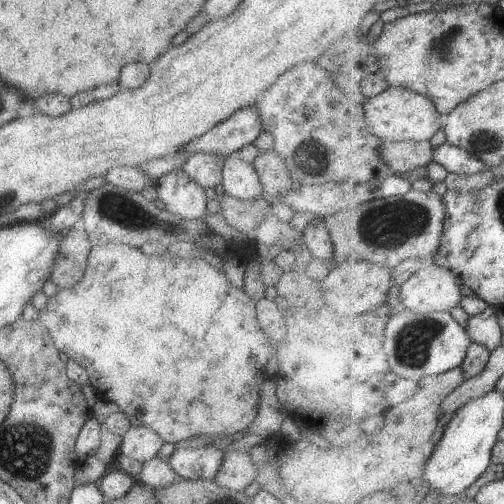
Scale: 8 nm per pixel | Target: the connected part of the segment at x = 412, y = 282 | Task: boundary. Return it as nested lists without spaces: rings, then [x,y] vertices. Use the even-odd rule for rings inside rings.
[[[432,262],[401,287],[400,307],[418,313],[450,311],[465,297],[462,296],[462,285],[452,269]]]

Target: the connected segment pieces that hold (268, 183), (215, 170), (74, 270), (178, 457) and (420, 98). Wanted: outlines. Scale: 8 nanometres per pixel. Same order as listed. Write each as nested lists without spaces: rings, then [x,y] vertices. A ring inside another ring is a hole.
[[[274,150],[262,151],[252,163],[265,195],[279,196],[294,188],[284,160]]]
[[[195,153],[190,155],[183,172],[205,190],[221,185],[223,163],[226,158],[216,153]]]
[[[80,225],[68,230],[61,240],[51,281],[60,289],[75,287],[87,269],[92,246],[87,232]]]
[[[218,442],[201,448],[177,449],[171,454],[168,464],[182,479],[212,481],[225,458],[222,449]]]
[[[390,87],[378,96],[365,100],[367,117],[373,131],[384,141],[429,141],[445,128],[446,121],[431,97],[408,90]]]

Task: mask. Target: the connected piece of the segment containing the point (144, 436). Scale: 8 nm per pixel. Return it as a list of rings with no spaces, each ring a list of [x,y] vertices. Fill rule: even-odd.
[[[130,427],[122,438],[117,452],[132,460],[145,463],[156,457],[158,450],[165,442],[161,436],[150,427]]]

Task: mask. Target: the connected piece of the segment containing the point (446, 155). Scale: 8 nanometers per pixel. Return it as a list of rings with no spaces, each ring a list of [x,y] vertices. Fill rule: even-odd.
[[[445,142],[435,150],[435,160],[444,164],[450,173],[473,175],[485,170],[487,164],[475,154],[462,147]]]

